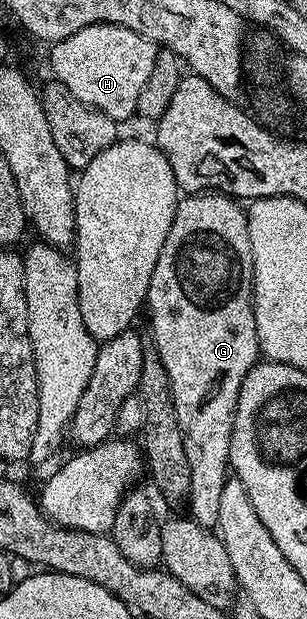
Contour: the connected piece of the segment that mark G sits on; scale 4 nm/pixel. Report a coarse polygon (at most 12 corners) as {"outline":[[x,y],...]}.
{"outline":[[178,199],[147,297],[213,530],[259,360],[249,218]]}

